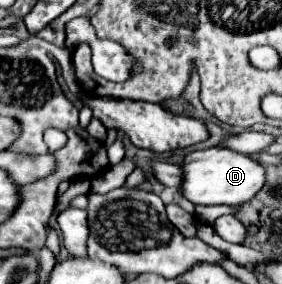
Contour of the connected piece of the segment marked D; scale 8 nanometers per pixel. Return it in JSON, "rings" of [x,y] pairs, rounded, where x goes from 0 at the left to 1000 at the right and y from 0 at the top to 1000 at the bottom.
{"rings":[[[787,514],[674,528],[645,556],[638,585],[645,585],[645,648],[631,669],[681,718],[851,725],[894,704],[901,683],[936,655],[936,592],[908,563]]]}

